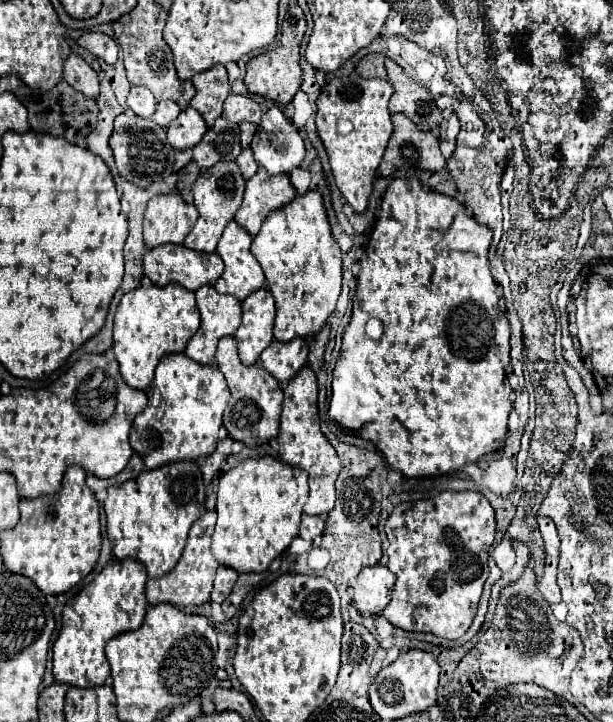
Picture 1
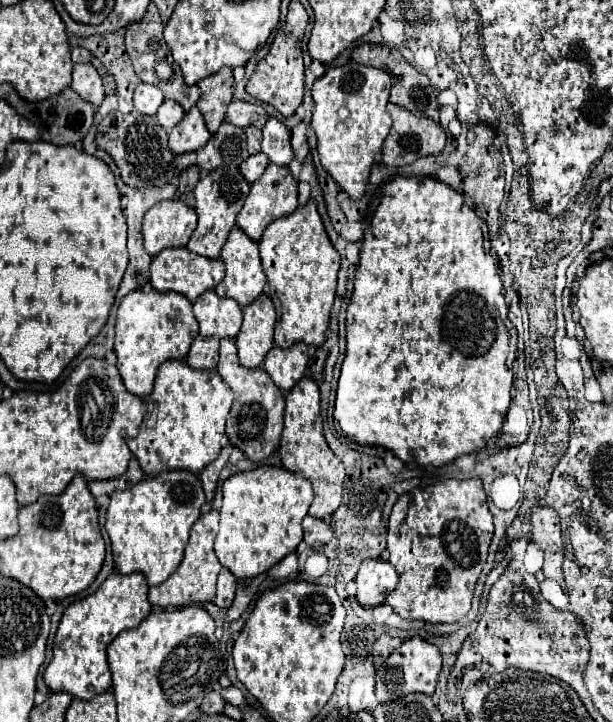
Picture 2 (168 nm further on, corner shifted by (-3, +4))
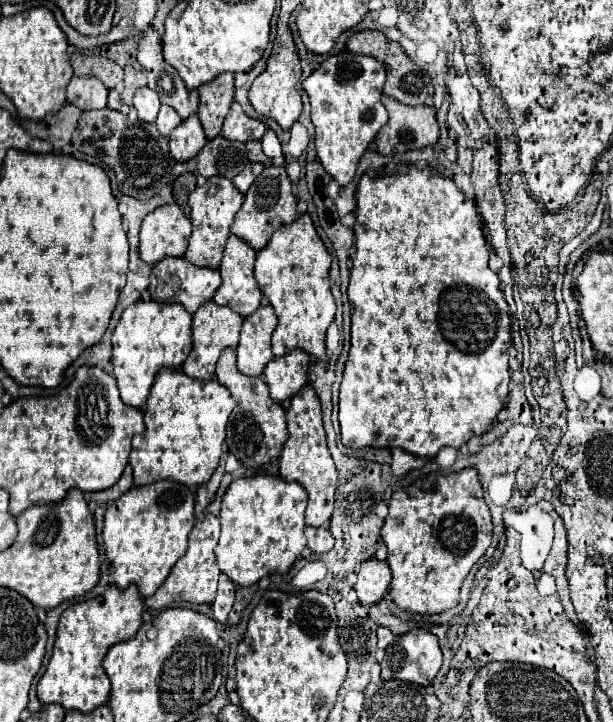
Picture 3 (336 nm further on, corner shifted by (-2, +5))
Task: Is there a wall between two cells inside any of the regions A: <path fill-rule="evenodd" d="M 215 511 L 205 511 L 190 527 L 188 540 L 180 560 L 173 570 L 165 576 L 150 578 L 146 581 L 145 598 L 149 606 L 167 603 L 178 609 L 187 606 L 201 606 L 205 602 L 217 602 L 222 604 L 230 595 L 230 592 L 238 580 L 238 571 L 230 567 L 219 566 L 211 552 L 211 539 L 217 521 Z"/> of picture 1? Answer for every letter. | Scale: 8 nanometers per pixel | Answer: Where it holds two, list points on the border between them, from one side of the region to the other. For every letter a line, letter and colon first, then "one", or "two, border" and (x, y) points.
A: two, border (219, 566), (216, 569), (212, 582), (211, 601)

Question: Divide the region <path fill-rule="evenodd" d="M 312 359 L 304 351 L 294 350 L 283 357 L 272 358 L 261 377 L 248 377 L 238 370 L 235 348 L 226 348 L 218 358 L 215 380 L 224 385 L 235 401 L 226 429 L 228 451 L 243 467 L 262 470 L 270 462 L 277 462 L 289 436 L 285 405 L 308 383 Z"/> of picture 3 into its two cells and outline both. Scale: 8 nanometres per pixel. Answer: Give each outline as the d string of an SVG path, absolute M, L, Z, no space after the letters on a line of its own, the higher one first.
M226 348L220 354L215 368L215 380L228 389L235 401L235 409L228 420L225 437L229 453L243 467L251 470L255 470L253 467L260 467L256 470L262 470L270 462L277 462L289 436L285 405L271 399L263 376L248 377L238 370L235 348Z
M294 350L272 358L264 369L264 382L275 403L286 405L308 383L312 359L304 351Z

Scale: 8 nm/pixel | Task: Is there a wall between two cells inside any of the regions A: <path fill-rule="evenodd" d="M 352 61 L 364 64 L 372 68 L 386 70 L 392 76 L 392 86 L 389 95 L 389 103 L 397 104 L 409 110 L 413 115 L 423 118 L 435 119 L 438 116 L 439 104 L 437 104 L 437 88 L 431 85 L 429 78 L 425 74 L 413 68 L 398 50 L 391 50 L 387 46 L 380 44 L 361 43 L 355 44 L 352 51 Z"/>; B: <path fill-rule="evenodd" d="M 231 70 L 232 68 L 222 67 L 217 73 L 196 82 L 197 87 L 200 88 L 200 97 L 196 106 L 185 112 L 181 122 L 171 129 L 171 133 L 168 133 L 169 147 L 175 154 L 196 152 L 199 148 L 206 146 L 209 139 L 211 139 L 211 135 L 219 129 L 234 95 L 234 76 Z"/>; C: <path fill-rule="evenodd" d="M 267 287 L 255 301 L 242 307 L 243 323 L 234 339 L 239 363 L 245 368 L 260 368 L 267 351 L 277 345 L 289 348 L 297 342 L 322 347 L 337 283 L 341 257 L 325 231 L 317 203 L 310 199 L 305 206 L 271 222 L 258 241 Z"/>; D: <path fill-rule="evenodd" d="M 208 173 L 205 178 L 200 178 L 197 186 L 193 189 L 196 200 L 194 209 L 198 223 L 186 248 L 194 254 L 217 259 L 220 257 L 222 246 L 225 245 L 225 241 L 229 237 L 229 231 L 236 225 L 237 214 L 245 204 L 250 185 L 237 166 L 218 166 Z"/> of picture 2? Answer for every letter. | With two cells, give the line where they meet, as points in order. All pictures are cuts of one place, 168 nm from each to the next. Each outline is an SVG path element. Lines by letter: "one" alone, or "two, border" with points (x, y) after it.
A: one
B: two, border (196, 106), (204, 120), (211, 134)
C: two, border (265, 292), (273, 302), (275, 310), (274, 344)
D: one

